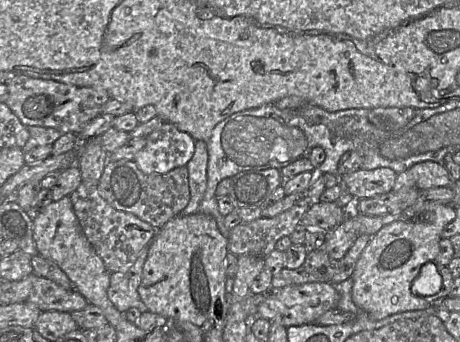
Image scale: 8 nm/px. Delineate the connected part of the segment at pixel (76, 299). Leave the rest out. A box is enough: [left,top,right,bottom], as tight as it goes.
[28,277,88,313]

